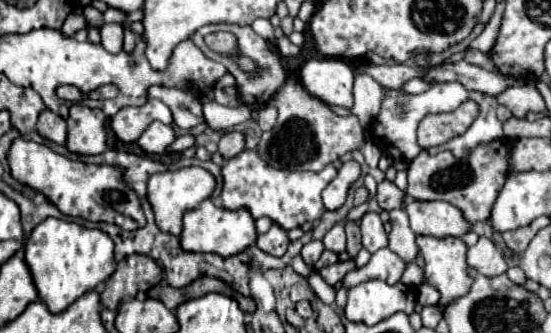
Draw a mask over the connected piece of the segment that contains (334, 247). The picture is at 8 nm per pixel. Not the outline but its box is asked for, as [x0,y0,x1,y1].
[322,222,346,254]

